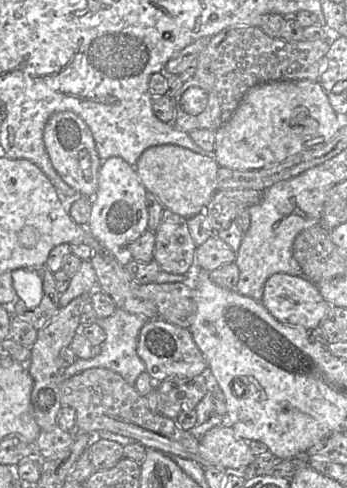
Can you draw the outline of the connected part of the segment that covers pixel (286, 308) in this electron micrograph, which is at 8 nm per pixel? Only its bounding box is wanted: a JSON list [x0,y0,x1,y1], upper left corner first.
[261,273,330,331]

